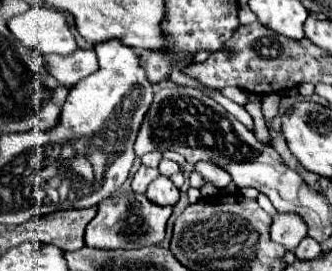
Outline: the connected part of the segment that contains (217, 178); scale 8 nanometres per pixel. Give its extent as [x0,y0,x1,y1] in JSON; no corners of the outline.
[194,161,232,189]

